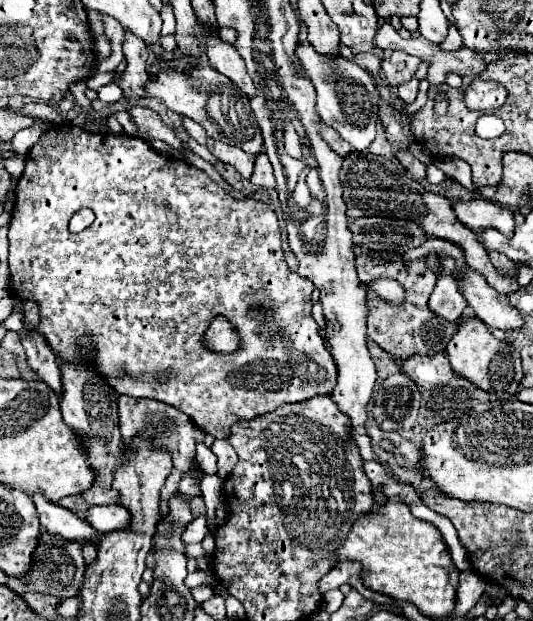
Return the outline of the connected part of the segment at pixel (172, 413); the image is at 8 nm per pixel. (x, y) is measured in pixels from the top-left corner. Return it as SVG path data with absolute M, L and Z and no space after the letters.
M121 395L119 397L119 427L121 427L121 435L125 443L131 443L131 439L137 433L143 435L151 435L155 447L165 447L167 451L171 451L173 455L173 473L167 477L165 487L161 489L161 517L165 517L169 513L169 497L177 491L179 487L179 479L185 471L189 471L191 467L191 459L195 457L195 439L193 439L193 421L189 419L189 415L177 411L175 407L155 401L155 399L135 399L129 395Z

